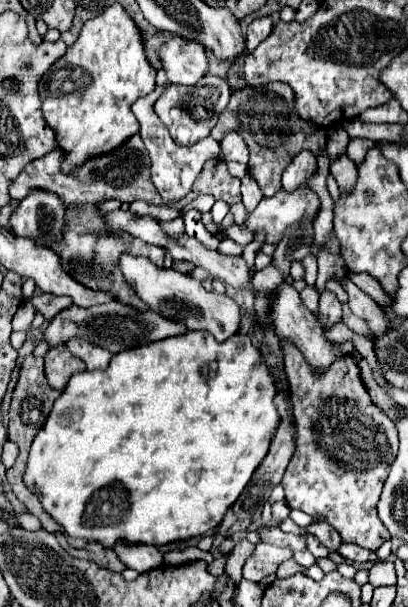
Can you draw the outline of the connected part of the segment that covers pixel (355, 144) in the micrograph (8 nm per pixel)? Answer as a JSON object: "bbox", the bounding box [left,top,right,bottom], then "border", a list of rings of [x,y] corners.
{"bbox":[347,139,375,165],"border":[[[351,139],[349,145],[347,145],[347,155],[349,155],[349,159],[355,165],[359,165],[359,161],[363,161],[367,149],[371,149],[371,147],[375,147],[373,141],[367,141],[367,139]]]}

